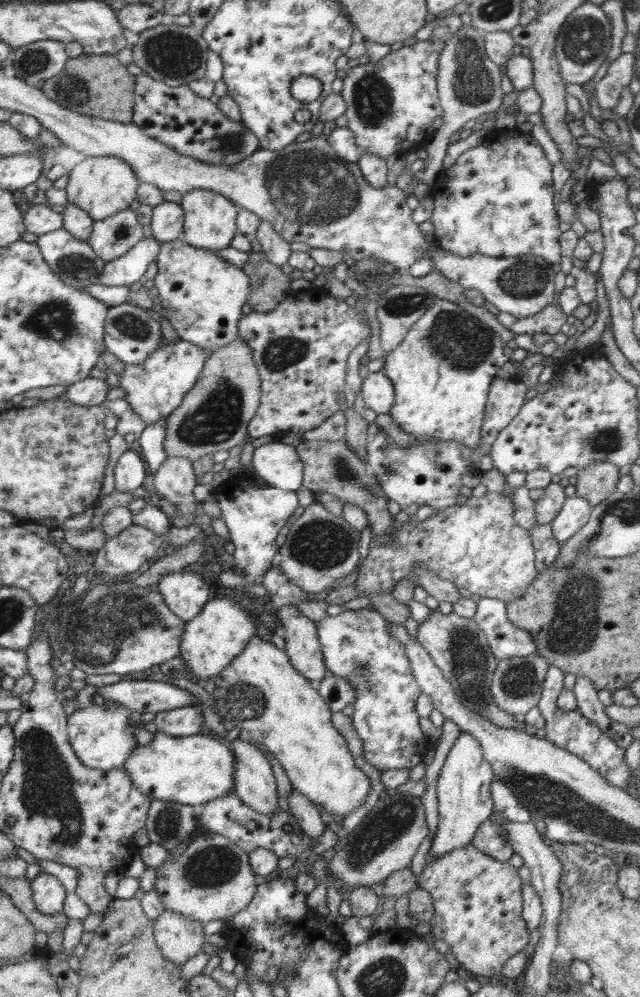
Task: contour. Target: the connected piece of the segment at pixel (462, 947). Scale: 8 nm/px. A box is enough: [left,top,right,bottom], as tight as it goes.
[418,844,530,981]

